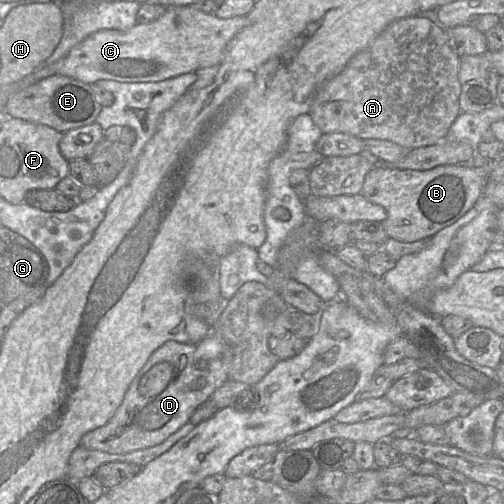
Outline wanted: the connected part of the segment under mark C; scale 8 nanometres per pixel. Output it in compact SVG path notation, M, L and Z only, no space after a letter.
M195 6L167 7L164 14L153 22L136 24L128 30L106 29L89 35L55 63L55 75L67 76L86 84L94 84L99 80L129 83L163 81L195 72L200 68L219 66L223 61L227 45L246 24L246 16L220 19L213 14L200 11Z

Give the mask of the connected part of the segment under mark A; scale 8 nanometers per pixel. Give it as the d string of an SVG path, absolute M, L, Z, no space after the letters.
M422 16L397 19L339 74L317 89L308 114L323 134L346 133L363 140L388 140L408 150L435 145L447 139L451 125L462 112L459 63L460 57L447 43L445 28Z

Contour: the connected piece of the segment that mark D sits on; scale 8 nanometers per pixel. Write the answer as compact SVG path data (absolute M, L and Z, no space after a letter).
M213 331L195 344L167 341L152 353L132 380L114 416L105 425L86 433L79 446L111 454L125 454L164 442L169 436L190 422L194 411L208 400L216 389L229 380L228 374L232 361L233 353L230 346Z

